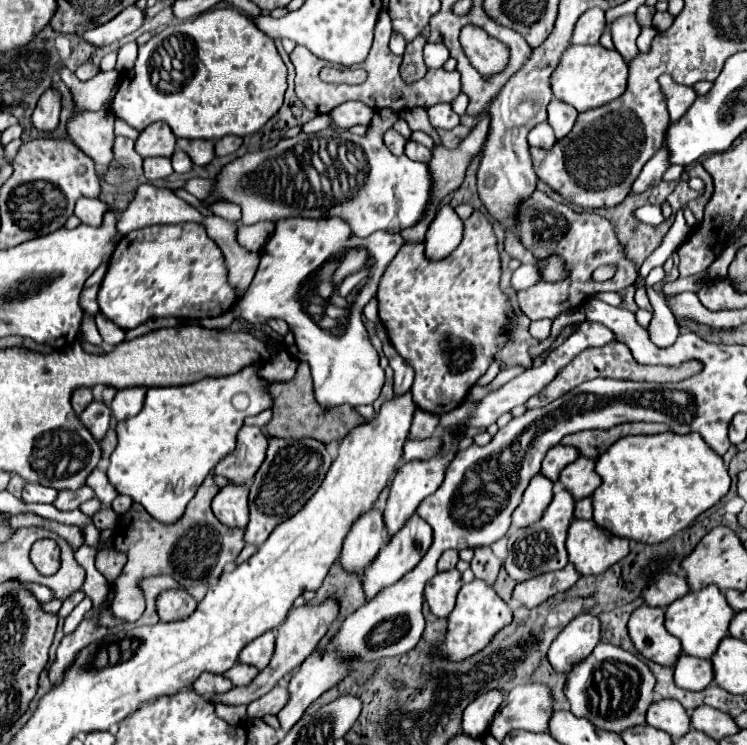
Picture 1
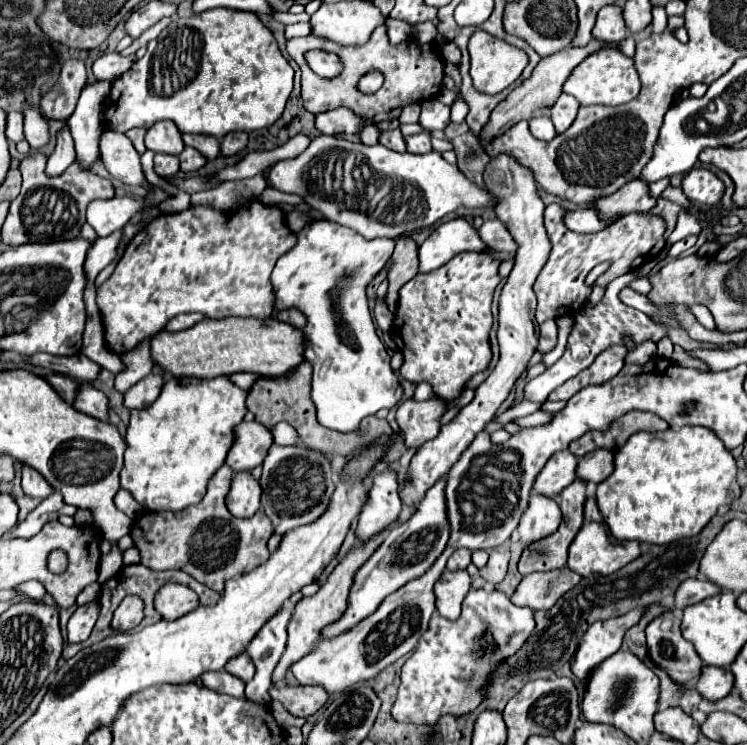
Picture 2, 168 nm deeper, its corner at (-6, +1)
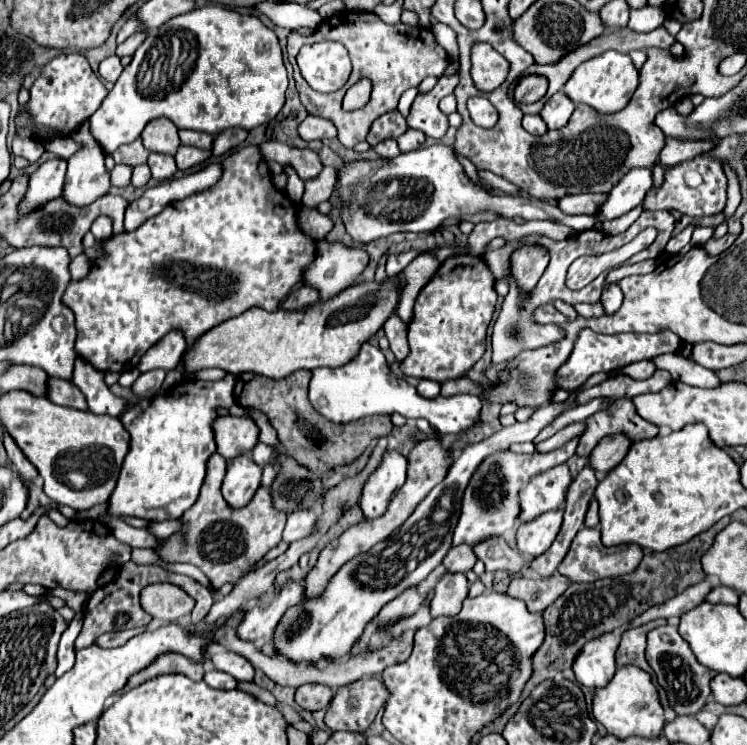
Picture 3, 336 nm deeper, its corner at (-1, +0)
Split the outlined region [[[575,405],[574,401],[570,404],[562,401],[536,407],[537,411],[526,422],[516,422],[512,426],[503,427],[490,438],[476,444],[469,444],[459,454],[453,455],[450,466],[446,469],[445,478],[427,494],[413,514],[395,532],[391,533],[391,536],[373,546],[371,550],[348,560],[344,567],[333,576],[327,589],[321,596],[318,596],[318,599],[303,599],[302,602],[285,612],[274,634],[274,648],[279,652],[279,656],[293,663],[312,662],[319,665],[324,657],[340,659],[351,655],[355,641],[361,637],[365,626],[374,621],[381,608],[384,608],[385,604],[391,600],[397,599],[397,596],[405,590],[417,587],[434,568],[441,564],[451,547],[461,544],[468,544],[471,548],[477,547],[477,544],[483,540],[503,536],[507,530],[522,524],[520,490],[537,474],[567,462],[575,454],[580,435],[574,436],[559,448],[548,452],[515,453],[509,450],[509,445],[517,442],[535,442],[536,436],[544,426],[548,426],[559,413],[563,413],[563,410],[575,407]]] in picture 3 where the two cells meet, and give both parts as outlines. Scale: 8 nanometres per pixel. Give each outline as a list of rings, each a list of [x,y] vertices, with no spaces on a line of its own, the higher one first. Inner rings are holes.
[[[562,401],[536,407],[537,411],[526,422],[503,427],[490,438],[469,444],[459,454],[453,455],[445,478],[427,494],[413,514],[391,536],[371,550],[348,560],[318,599],[303,599],[285,612],[274,634],[274,648],[279,656],[293,663],[312,662],[319,665],[324,657],[340,659],[351,655],[355,641],[361,637],[365,626],[374,621],[381,608],[397,599],[405,590],[417,587],[444,560],[452,547],[462,493],[477,465],[490,453],[507,450],[514,443],[535,442],[544,426],[548,426],[563,410],[575,405],[574,401],[570,404]]]
[[[580,435],[574,436],[559,448],[548,452],[515,453],[507,449],[486,456],[474,469],[462,493],[460,515],[452,536],[452,547],[461,544],[468,544],[471,548],[477,547],[483,540],[503,536],[507,530],[522,524],[520,490],[537,474],[567,462],[575,454],[579,439]]]

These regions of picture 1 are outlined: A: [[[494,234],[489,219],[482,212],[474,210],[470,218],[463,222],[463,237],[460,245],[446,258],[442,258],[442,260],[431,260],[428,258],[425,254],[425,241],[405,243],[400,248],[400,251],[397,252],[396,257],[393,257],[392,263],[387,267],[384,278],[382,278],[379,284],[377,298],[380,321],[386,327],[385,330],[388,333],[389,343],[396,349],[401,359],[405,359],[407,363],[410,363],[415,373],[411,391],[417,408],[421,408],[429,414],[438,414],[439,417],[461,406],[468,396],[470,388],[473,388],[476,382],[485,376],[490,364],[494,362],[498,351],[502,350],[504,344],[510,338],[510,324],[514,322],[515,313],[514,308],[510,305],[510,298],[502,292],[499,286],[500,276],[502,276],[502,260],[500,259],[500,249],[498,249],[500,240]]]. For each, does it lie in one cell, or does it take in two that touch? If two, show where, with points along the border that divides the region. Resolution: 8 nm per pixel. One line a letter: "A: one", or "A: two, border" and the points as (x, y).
A: one

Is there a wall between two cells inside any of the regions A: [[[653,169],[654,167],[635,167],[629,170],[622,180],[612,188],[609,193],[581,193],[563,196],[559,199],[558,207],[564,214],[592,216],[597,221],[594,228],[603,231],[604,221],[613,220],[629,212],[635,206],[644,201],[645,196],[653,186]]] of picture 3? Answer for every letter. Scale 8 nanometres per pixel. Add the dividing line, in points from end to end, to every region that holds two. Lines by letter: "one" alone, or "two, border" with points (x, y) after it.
A: two, border (608, 193), (607, 199), (598, 209), (600, 213), (598, 218), (603, 221)

